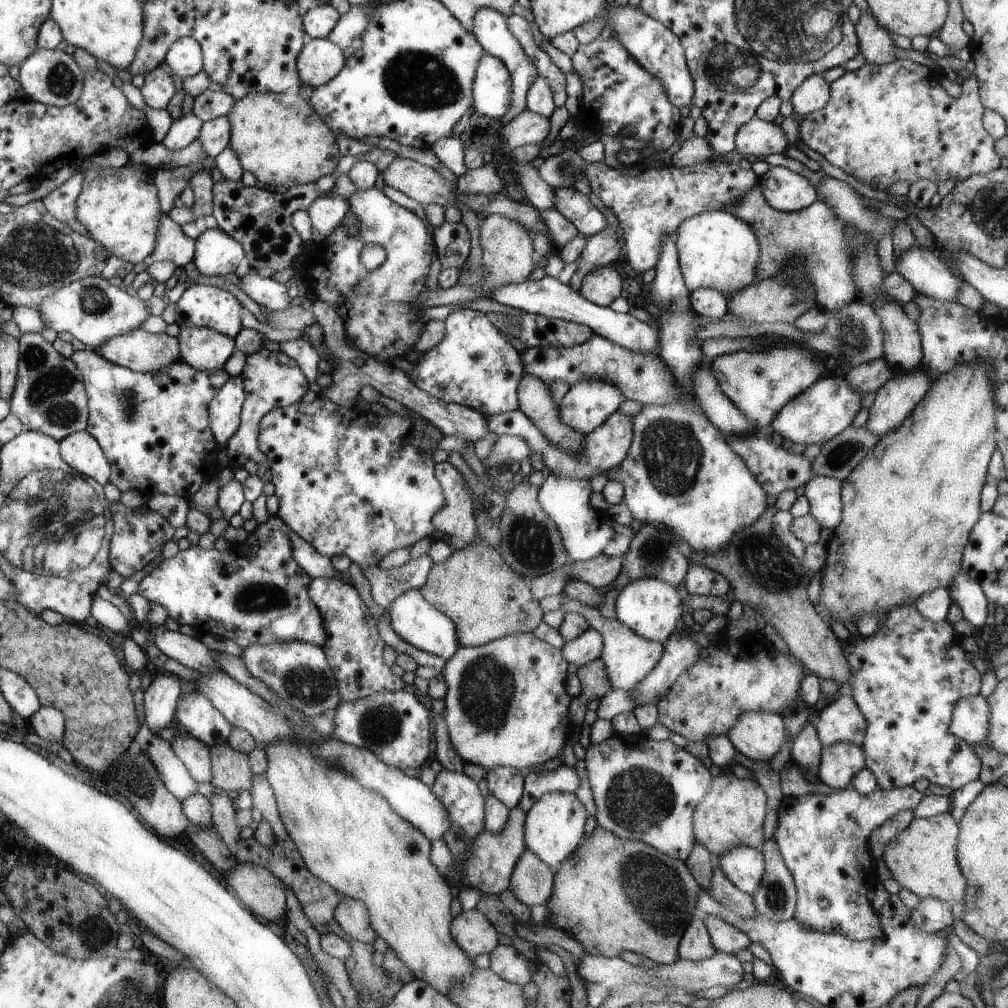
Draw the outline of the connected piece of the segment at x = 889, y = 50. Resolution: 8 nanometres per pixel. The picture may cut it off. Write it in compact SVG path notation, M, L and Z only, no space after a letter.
M861 12L854 29L859 37L860 55L864 56L866 62L882 66L896 60L898 46L892 40L890 32L884 30L872 14Z

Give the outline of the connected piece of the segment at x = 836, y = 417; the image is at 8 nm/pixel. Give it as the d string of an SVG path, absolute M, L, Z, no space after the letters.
M828 375L792 398L787 406L780 408L769 428L778 440L787 445L823 445L852 425L854 418L861 411L862 399L862 394L850 388L850 384L842 376Z

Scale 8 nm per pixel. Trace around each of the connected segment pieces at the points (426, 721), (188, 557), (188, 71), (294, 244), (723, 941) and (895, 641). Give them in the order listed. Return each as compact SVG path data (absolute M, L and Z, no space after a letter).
M402 690L396 692L378 692L356 702L341 702L335 709L334 730L331 736L348 745L370 750L379 756L388 766L400 768L420 768L430 758L430 712L412 696Z
M273 515L257 526L242 544L232 544L228 552L194 547L168 553L153 572L141 582L137 594L150 603L160 604L178 625L191 626L201 638L213 634L216 638L232 640L243 649L252 644L274 644L275 641L303 641L323 647L327 641L327 626L323 615L310 596L311 576L296 563L292 556L292 542L286 536L290 528Z
M181 37L165 58L167 69L180 80L193 77L203 70L203 53L200 44L190 37Z
M218 180L213 184L213 216L218 228L242 244L247 251L248 264L252 270L274 274L290 268L295 257L305 251L305 245L292 227L291 217L296 211L305 210L309 203L324 196L316 182L294 185L284 194L268 192L256 186L246 187L241 180Z
M710 914L710 916L703 916L704 926L710 932L711 942L714 944L716 950L725 954L736 953L742 949L749 949L751 938L744 934L743 931L738 930L734 926L730 926L726 920Z
M913 605L896 606L887 616L872 636L862 637L854 631L847 631L847 635L840 639L844 656L852 670L846 692L858 704L867 723L861 746L866 769L872 772L878 788L882 790L911 786L917 780L926 778L930 784L958 791L968 783L979 780L982 768L974 748L951 734L952 710L956 700L980 693L982 676L972 661L966 660L966 651L962 648L964 638L948 621L930 622Z

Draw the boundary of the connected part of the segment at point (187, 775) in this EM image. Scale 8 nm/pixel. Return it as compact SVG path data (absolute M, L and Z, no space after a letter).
M146 724L140 728L135 740L140 745L140 752L146 754L156 767L156 772L160 774L170 794L182 801L186 796L197 792L196 780L191 778L191 772L172 750L170 742L155 735Z

